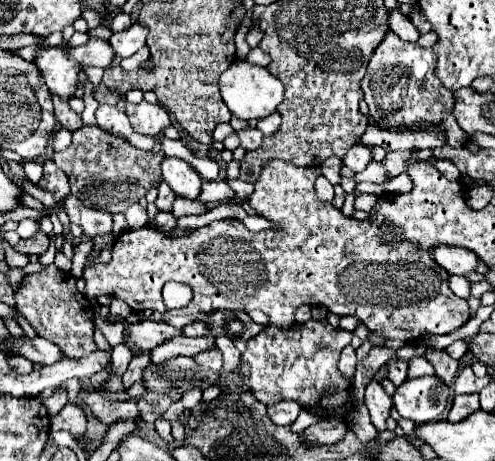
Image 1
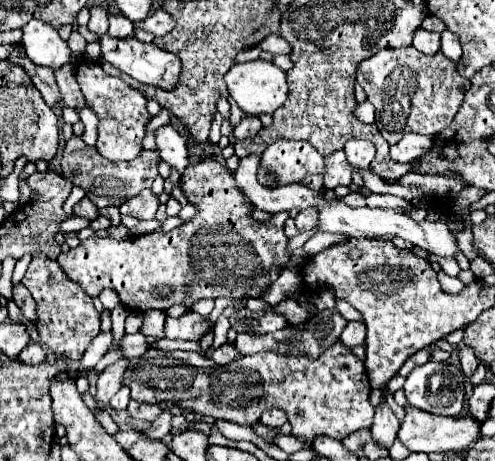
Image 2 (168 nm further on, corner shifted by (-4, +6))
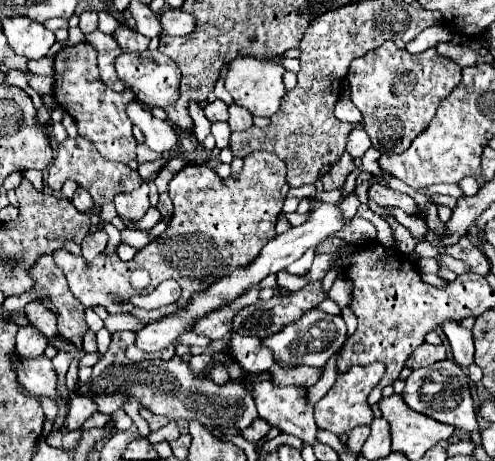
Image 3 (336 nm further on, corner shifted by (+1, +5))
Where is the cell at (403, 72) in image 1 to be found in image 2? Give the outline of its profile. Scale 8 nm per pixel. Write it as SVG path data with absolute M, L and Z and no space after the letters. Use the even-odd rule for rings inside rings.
M413 46L379 50L375 56L365 58L365 62L359 62L355 78L363 86L367 100L375 106L375 124L389 146L397 144L407 132L437 136L455 118L471 84L455 70L455 62L441 52L425 56Z

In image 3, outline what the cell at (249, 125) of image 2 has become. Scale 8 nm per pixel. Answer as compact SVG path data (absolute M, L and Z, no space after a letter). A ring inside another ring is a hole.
M230 105L230 119L228 125L232 131L246 131L252 127L252 115L240 105Z

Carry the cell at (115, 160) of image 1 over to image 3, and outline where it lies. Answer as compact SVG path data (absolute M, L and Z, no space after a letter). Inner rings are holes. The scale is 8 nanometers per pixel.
M68 137L66 141L58 143L58 153L52 161L52 167L48 171L46 181L54 191L60 191L66 179L76 181L82 189L86 189L92 195L94 205L98 205L98 207L110 203L118 193L130 193L130 191L134 191L142 185L142 179L140 179L138 171L130 169L124 163L110 163L110 161L102 159L98 155L96 147L88 139L82 139L82 137L76 137L76 139Z

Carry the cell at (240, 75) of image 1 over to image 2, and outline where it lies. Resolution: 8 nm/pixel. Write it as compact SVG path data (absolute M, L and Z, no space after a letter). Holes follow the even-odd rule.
M265 60L233 64L231 70L225 74L225 82L227 82L227 90L229 90L231 98L237 102L237 106L245 114L253 114L253 116L273 114L279 106L283 106L283 102L287 100L287 92L289 92L285 72L279 70L273 62L265 62Z

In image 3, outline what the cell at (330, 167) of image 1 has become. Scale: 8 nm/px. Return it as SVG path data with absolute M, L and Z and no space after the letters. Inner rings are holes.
M342 155L334 165L330 165L330 171L322 175L322 185L326 191L332 191L332 189L338 189L344 185L348 173L354 169L354 163L352 163L352 157L350 155Z

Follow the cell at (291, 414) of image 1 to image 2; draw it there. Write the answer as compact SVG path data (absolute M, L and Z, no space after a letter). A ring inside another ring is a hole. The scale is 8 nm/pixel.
M271 408L271 410L265 410L265 412L263 412L263 416L259 418L259 422L261 422L263 426L267 426L267 428L281 428L281 426L287 422L287 418L285 418L283 410Z

